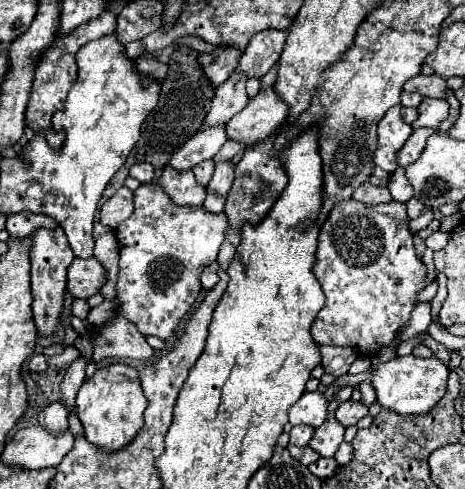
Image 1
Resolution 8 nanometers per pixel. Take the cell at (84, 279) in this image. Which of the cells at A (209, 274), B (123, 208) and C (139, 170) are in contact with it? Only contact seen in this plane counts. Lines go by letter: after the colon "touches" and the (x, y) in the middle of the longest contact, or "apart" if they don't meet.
A: apart
B: apart
C: apart

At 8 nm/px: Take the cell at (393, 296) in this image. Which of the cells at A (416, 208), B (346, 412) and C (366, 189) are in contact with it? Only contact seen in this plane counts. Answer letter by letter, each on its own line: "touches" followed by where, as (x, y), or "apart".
A: touches (407, 212)
B: apart
C: touches (370, 204)

